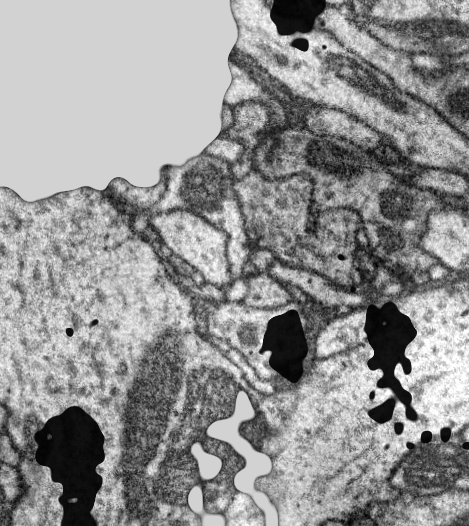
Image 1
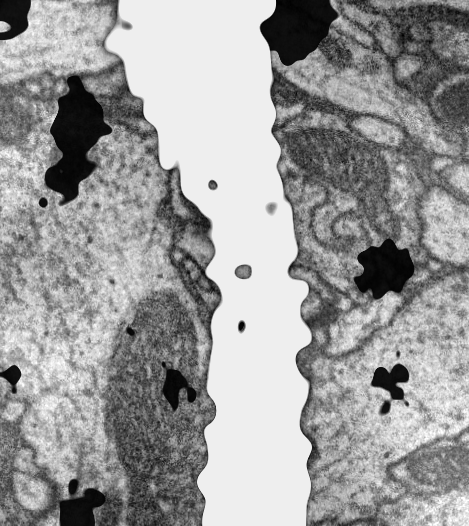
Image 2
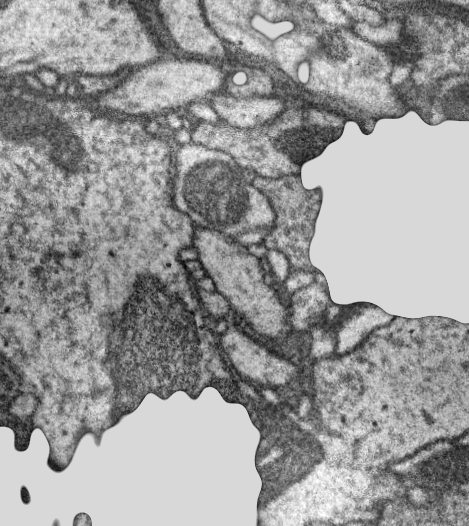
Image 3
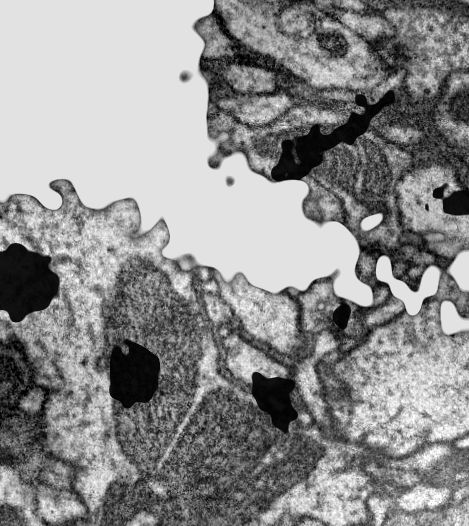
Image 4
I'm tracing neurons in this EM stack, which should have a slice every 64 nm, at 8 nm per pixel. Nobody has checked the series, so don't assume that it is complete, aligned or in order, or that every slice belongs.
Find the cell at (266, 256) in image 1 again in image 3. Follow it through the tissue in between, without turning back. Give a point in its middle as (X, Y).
(280, 267)

